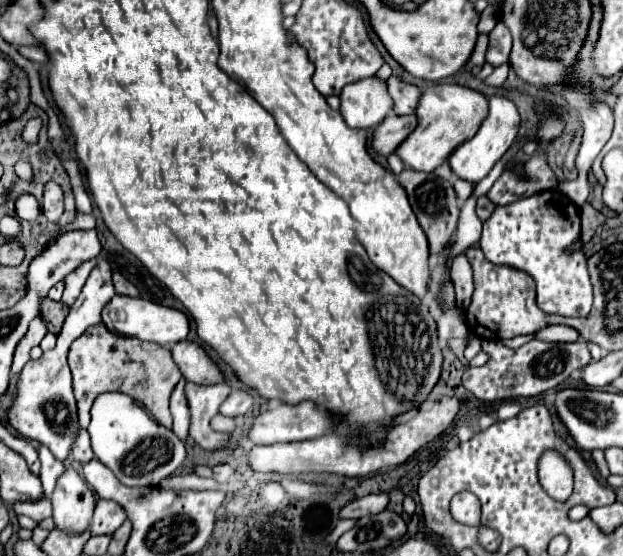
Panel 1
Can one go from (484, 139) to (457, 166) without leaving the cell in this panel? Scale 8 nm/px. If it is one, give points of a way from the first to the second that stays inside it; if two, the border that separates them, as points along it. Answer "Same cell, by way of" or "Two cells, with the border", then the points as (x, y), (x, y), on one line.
Same cell, by way of (464, 170)

